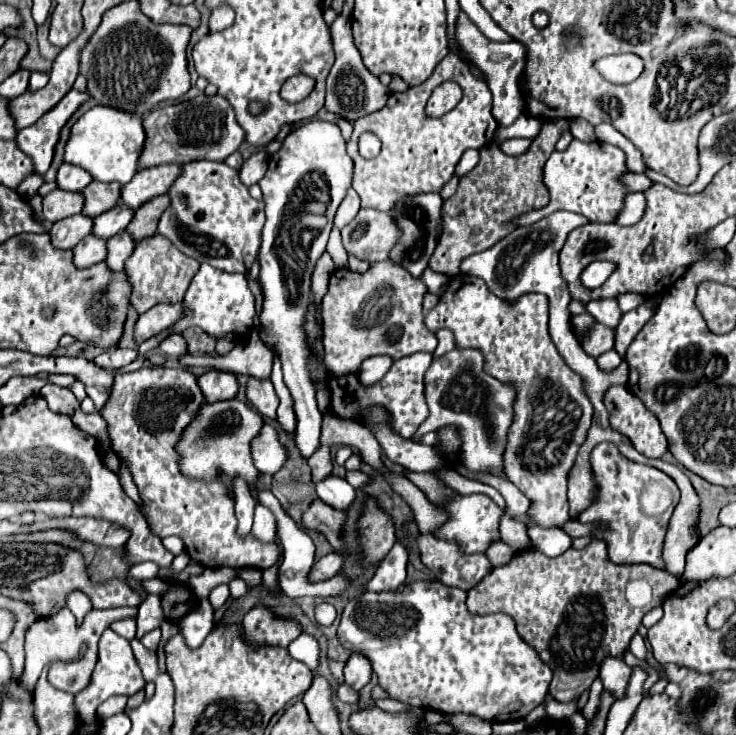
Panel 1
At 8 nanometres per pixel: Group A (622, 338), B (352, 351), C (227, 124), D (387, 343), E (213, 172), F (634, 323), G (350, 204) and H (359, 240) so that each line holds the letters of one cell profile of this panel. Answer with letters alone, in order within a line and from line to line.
A F
B D
C
E
G
H

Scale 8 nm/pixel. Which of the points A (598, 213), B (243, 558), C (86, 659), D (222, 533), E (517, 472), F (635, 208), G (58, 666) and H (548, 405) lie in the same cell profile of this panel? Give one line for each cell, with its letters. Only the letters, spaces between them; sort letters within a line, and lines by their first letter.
A
B D
C G
E H
F

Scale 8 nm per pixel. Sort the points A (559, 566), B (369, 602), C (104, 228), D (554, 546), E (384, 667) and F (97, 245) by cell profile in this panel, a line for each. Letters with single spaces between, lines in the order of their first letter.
A
B E
C
D
F

